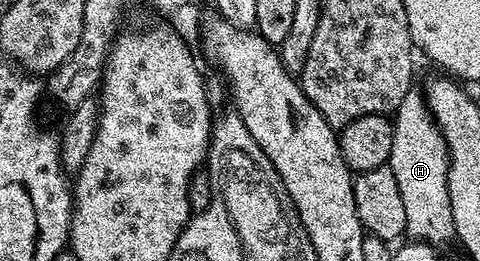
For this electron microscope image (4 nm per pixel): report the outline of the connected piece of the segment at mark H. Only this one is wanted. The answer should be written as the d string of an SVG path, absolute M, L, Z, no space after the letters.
M419 89L409 90L408 95L394 111L392 123L394 144L390 148L387 165L392 167L394 180L402 192L406 208L407 237L431 243L432 230L452 230L452 209L448 191L448 145L436 127L428 103Z

